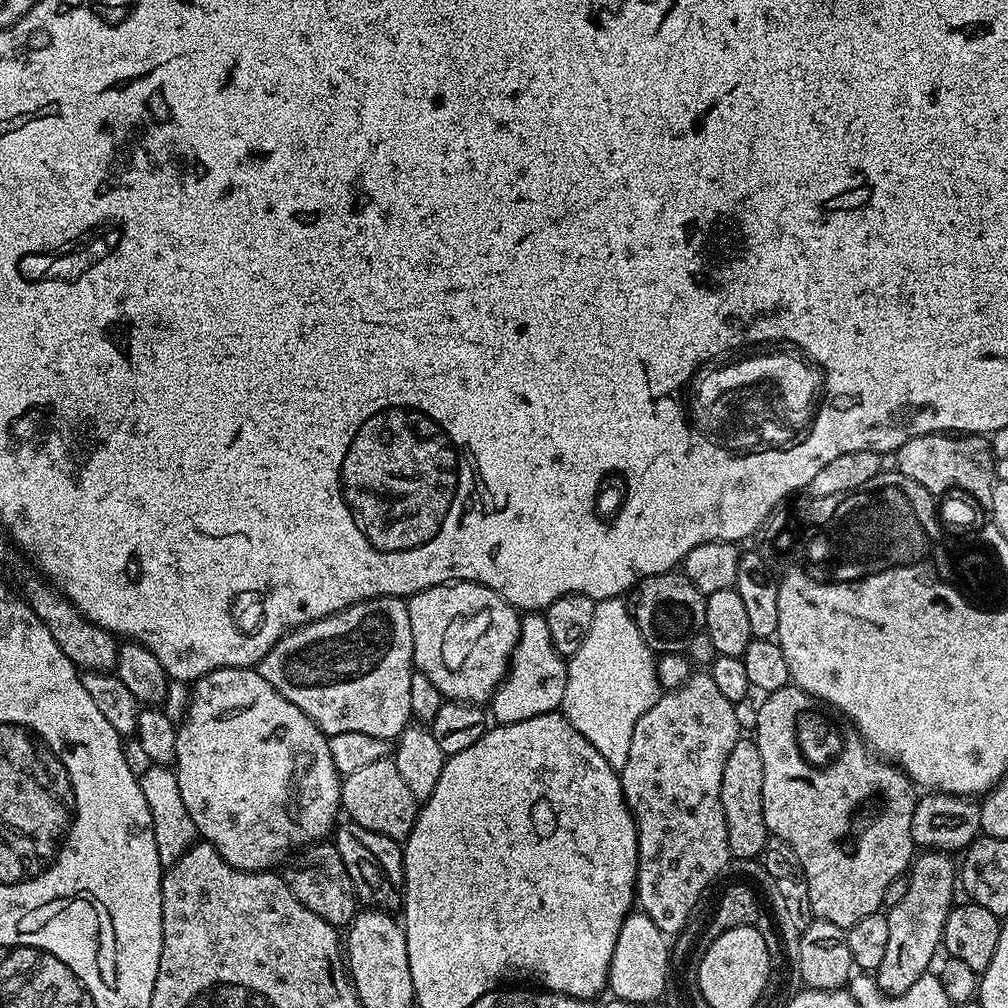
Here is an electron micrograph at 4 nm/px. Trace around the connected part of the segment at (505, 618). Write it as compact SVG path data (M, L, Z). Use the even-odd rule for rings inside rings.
M457 580L427 588L407 597L406 603L410 614L410 634L414 638L412 663L415 671L430 678L445 700L487 705L508 673L509 660L519 640L521 613L497 596L494 590L470 580Z

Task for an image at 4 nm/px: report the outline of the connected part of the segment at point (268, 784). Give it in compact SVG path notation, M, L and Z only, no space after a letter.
M255 667L219 668L195 681L194 687L191 689L188 711L176 732L177 754L174 771L178 778L178 791L182 793L182 802L190 814L190 818L194 818L197 833L207 843L212 844L214 850L218 850L218 854L222 854L222 858L226 858L226 862L230 862L230 866L241 868L243 872L263 872L271 869L275 865L272 864L275 860L282 859L284 855L287 857L297 846L307 846L323 841L327 837L324 835L328 831L329 835L337 827L336 815L339 817L342 812L340 807L342 777L340 771L334 766L334 758L330 758L328 737L309 716L302 714L302 710L298 710L298 706L294 706L294 702L286 702L286 698L282 698L282 694L278 694L278 690L274 690L274 686L270 686L270 682L266 682L266 678L262 678L262 674Z

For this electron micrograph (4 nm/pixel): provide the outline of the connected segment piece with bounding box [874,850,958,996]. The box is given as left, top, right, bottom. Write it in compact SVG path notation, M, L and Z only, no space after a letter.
M924 850L913 859L906 894L898 901L898 906L887 909L890 922L890 939L882 966L875 970L878 986L887 996L901 996L910 986L932 967L936 948L941 947L948 911L954 907L952 895L958 892L958 864L949 853Z

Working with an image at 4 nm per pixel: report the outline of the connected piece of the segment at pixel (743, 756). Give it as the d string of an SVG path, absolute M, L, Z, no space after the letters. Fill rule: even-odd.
M741 738L738 742L734 742L734 750L730 750L730 758L726 758L726 766L722 769L722 814L726 814L729 853L735 859L737 856L740 860L755 861L770 839L766 818L762 814L762 754L758 754L755 739Z

